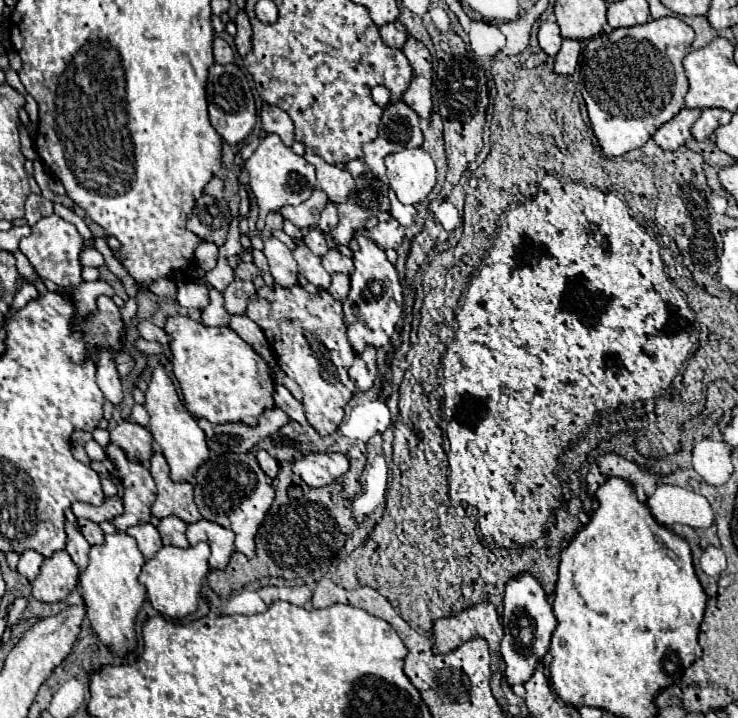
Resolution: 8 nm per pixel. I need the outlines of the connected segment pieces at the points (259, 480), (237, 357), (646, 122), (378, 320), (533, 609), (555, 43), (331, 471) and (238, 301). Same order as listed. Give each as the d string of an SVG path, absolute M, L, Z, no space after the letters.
M230 452L224 456L214 454L196 470L194 478L196 478L194 500L200 508L200 514L210 522L216 522L224 528L234 530L236 550L252 558L254 556L254 536L274 500L272 478L264 474L264 470L260 468L252 452L246 452L246 454Z
M168 316L164 330L172 338L174 376L190 414L216 424L244 422L254 426L258 416L274 406L274 378L268 364L234 330L208 328L186 316Z
M668 16L660 20L648 20L640 26L616 28L610 34L590 38L580 56L580 92L586 100L592 130L606 156L622 156L634 148L642 148L656 128L666 124L684 108L684 96L688 92L688 78L682 68L682 60L690 50L694 30L680 18Z
M360 230L354 232L354 240L358 242L358 252L354 252L354 272L350 276L350 294L344 300L344 316L350 346L354 352L362 352L366 346L378 348L388 344L402 314L402 286L396 268L388 262L382 248L362 236Z
M530 572L512 576L506 582L502 626L504 626L504 640L500 646L500 654L506 662L506 680L510 686L524 684L534 674L538 660L546 654L552 632L556 630L556 616L552 606L548 604L546 592Z
M552 20L542 22L540 32L538 32L538 42L540 42L540 48L546 54L556 56L556 52L560 52L560 44L562 44L562 36L560 36L558 24L552 22Z
M314 452L302 456L292 464L292 470L310 486L322 488L334 480L338 480L348 470L348 460L344 454L326 454Z
M234 280L224 290L224 308L230 314L244 314L248 306L248 298L254 294L254 284L246 280Z

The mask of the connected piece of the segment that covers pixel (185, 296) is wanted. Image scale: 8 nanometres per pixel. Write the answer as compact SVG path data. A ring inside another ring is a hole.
M186 282L184 286L178 288L178 304L184 308L198 308L202 310L208 304L208 290L200 284Z

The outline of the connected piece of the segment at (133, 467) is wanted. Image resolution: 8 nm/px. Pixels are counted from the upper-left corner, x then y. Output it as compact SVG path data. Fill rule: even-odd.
M112 442L104 450L112 460L116 476L120 478L120 484L124 488L124 514L116 516L112 524L116 526L116 530L124 532L130 526L150 522L150 508L158 492L150 470L138 460L128 460L128 456L124 456L124 450L116 448L116 444Z

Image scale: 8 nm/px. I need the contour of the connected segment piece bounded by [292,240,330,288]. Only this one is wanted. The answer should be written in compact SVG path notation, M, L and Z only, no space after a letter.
M294 240L294 242L296 242L296 250L292 254L294 254L294 260L298 262L298 272L310 284L320 286L320 288L328 288L330 286L330 274L320 264L320 256L312 254L308 250L308 246L304 244L304 240Z

